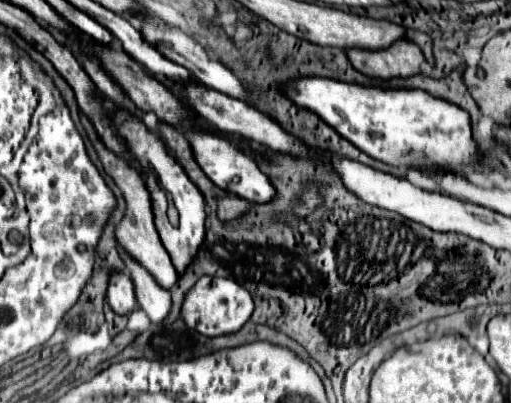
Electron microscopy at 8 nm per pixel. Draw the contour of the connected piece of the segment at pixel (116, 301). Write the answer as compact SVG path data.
M115 272L111 276L109 290L107 290L107 302L111 304L113 312L121 314L121 316L129 316L131 312L139 310L131 276L127 276L123 272Z

